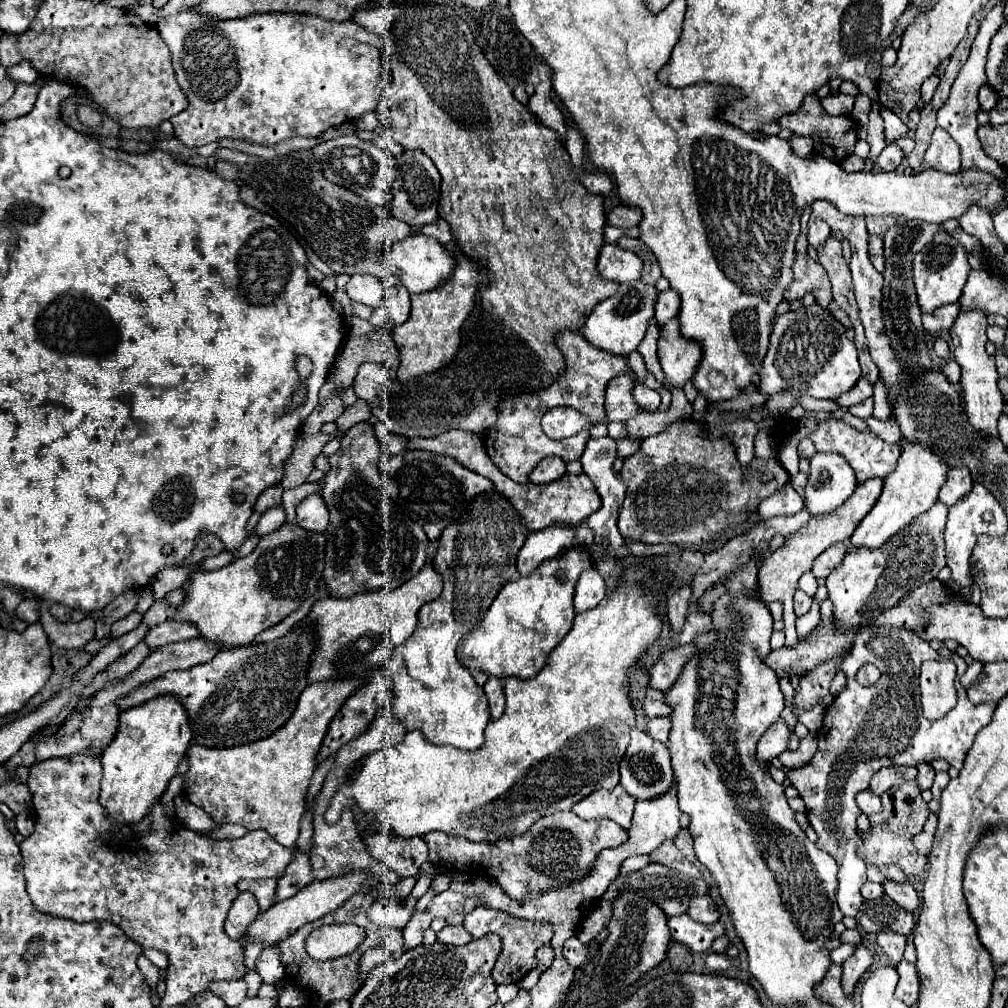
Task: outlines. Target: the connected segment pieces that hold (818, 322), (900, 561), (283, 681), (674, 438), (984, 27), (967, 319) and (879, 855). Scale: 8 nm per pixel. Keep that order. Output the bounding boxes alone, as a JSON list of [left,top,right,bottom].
[[760,302,860,400],[826,502,948,630],[116,628,312,746],[618,420,788,548],[938,2,1006,180],[950,310,1004,436],[856,782,930,876]]

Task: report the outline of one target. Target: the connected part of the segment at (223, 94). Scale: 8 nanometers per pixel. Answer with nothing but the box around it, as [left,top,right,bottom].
[156,6,392,146]

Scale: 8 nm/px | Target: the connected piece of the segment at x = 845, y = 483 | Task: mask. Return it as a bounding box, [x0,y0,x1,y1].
[804,452,854,516]

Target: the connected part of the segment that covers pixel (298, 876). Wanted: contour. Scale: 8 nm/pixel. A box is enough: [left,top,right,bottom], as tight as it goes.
[276,852,312,900]

